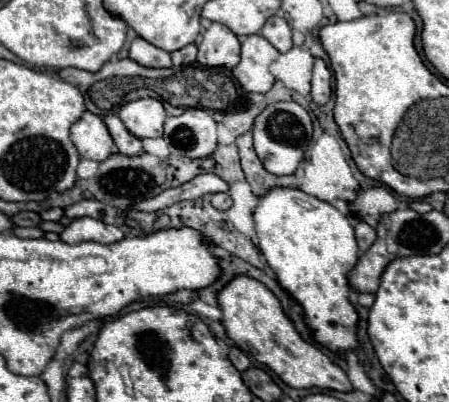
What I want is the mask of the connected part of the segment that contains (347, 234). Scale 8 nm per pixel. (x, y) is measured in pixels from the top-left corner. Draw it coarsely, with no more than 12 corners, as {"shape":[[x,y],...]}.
{"shape":[[301,189],[253,209],[257,243],[315,339],[357,349],[349,219]]}

